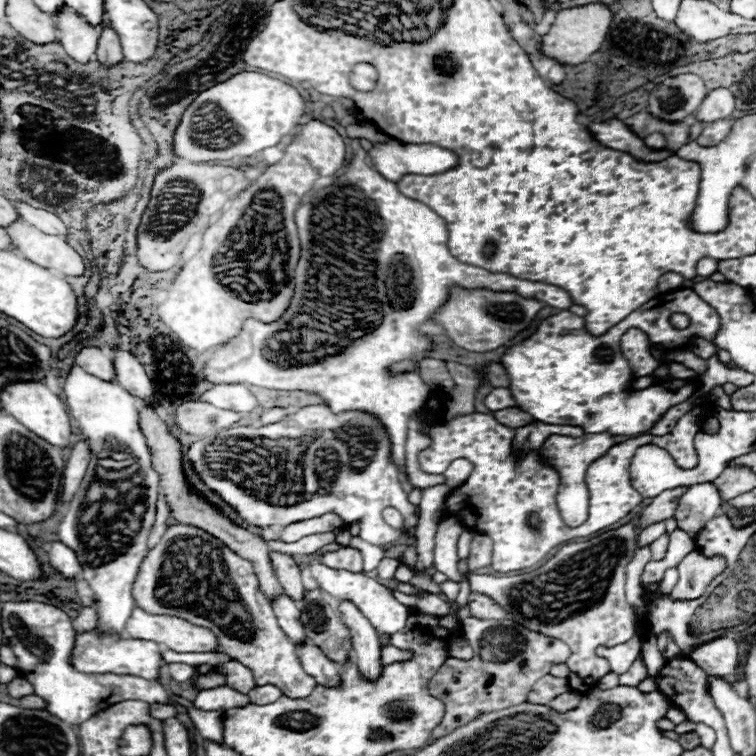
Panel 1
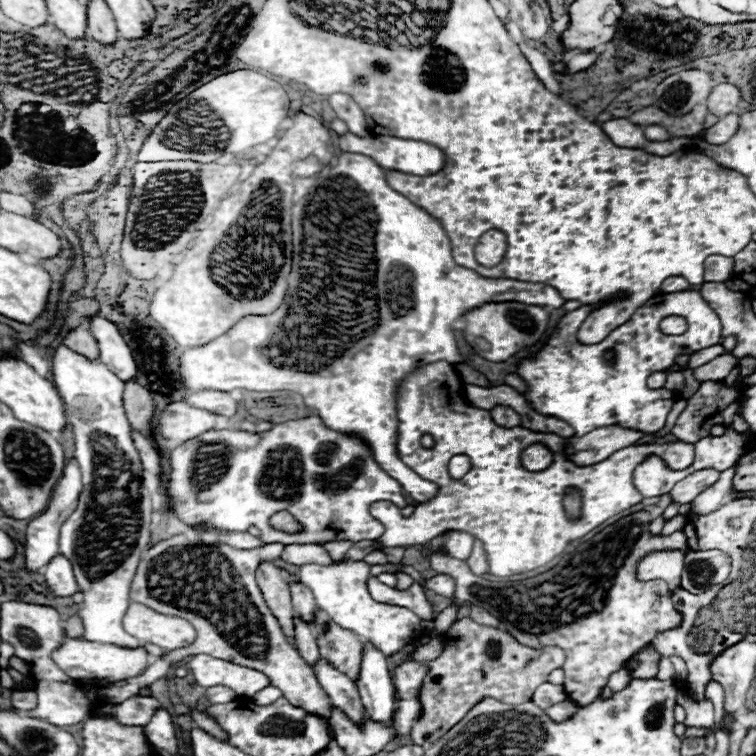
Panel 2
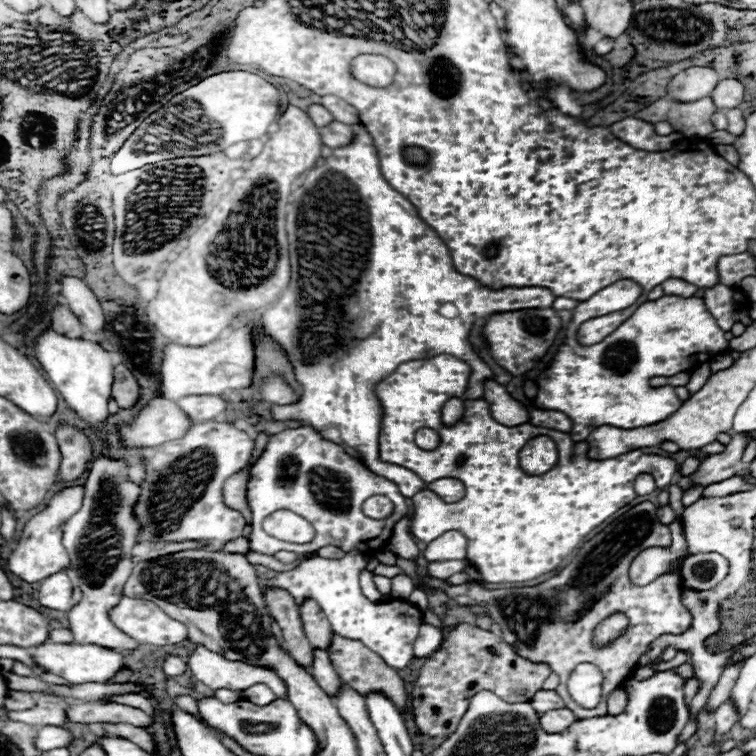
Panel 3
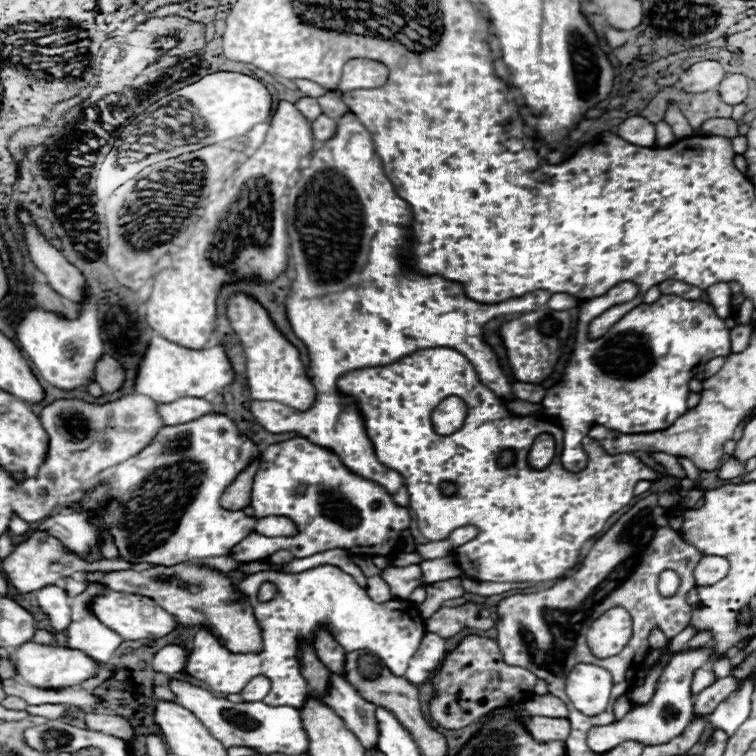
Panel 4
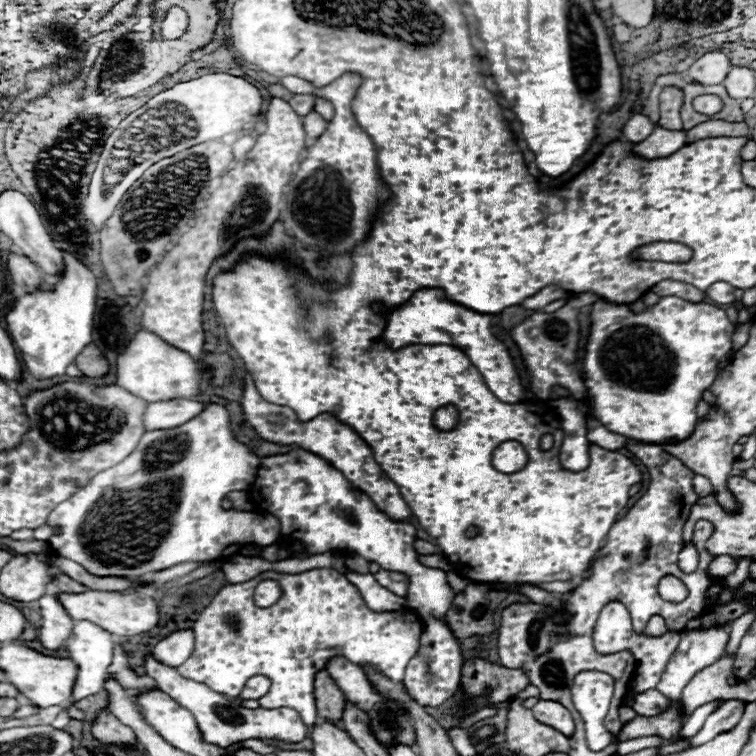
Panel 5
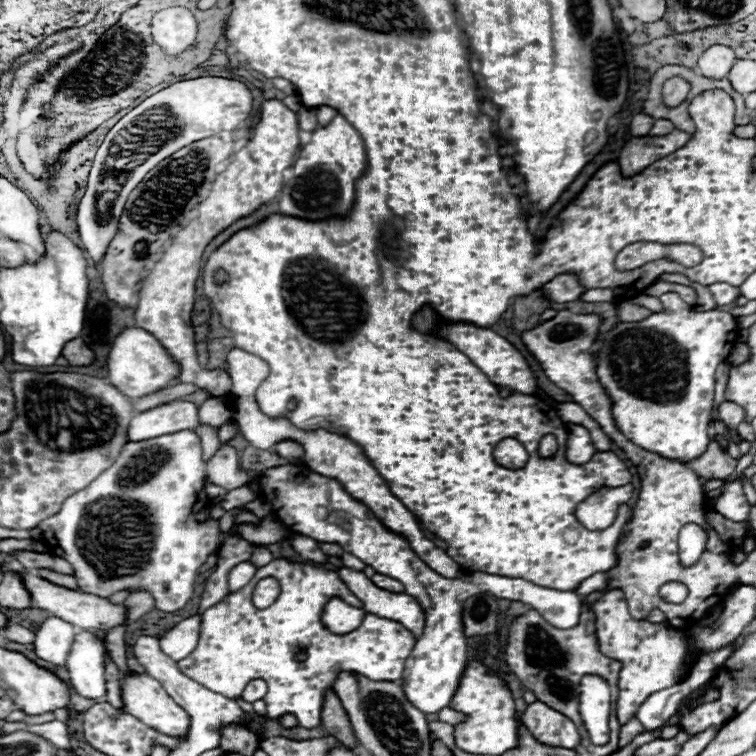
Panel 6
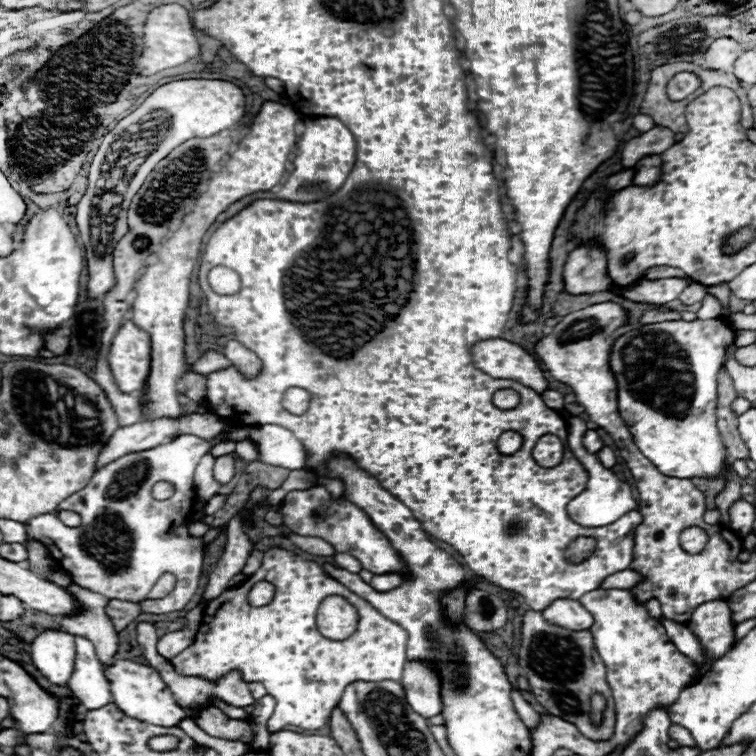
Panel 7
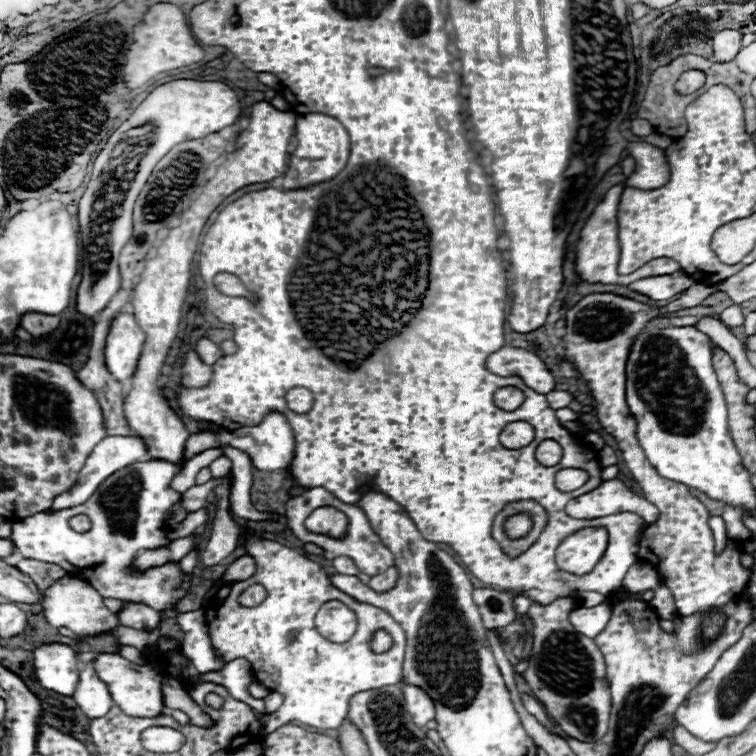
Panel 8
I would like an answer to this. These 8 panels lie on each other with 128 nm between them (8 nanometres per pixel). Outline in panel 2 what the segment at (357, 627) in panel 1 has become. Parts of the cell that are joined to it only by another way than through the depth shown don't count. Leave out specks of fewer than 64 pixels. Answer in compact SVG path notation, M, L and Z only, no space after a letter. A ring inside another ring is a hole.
M364 642L362 666L356 680L360 700L372 720L388 722L394 712L394 686L386 656L372 642Z

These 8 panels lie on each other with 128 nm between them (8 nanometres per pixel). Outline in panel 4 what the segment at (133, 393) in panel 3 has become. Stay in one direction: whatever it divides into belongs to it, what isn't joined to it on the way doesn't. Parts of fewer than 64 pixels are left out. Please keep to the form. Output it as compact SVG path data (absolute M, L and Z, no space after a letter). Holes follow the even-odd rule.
M104 356L96 364L96 382L100 384L100 388L106 394L114 394L114 392L118 392L124 386L124 382L126 382L126 370L112 356Z

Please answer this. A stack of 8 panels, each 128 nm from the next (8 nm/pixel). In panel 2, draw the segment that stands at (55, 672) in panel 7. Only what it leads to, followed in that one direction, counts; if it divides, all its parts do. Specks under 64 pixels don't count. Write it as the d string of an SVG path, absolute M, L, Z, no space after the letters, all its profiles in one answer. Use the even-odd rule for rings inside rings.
M56 554L56 558L48 562L48 566L44 568L44 578L48 588L56 596L72 596L74 592L78 592L72 562L64 554Z

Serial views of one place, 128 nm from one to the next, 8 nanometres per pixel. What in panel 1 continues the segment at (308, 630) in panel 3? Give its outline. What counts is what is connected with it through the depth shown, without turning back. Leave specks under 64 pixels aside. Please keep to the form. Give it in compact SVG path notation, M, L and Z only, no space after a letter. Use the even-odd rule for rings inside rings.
M270 552L270 562L272 562L272 568L276 572L276 578L278 582L282 584L284 592L294 598L294 600L300 600L304 596L304 584L302 584L302 578L300 578L300 568L298 564L294 562L292 556L288 554L282 554L282 552Z

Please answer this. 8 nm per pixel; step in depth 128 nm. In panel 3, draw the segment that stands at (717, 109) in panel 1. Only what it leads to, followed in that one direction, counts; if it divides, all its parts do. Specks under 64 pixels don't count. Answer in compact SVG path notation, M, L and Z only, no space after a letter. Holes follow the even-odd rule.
M734 78L720 80L718 86L712 90L710 98L714 100L714 106L718 110L736 108L744 100L744 86L740 86L740 82L736 82Z

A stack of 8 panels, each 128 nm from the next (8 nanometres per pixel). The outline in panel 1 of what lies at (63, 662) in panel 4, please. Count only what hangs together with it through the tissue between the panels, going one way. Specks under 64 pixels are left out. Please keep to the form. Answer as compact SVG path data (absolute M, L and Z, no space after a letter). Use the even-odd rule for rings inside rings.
M96 630L82 632L76 638L76 650L72 652L72 664L86 674L132 674L148 680L158 680L162 668L162 652L156 642L144 642L134 638L122 638L116 634L100 634Z

